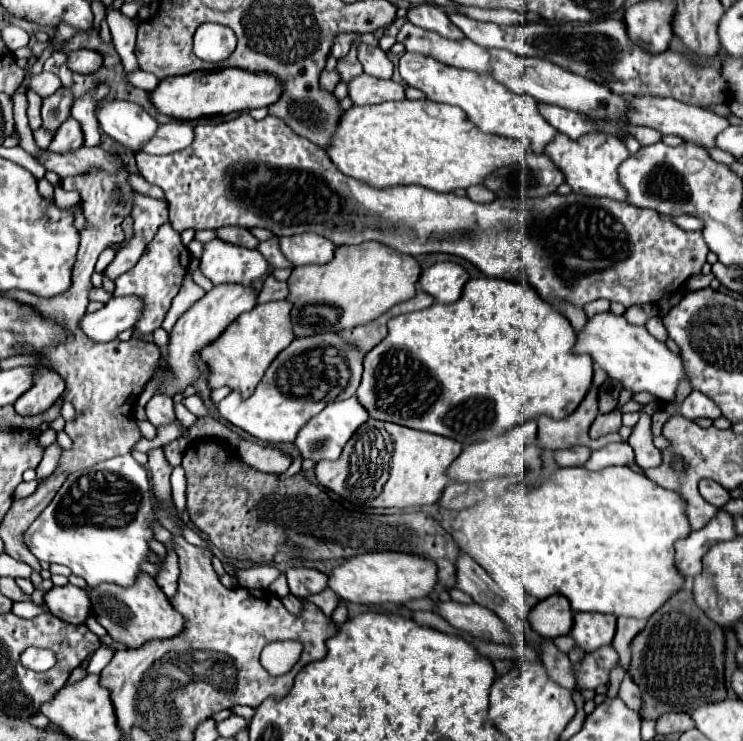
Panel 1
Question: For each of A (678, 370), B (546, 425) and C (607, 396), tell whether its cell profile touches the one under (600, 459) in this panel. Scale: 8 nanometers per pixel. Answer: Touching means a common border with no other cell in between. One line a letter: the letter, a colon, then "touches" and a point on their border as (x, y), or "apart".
A: apart
B: touches (599, 448)
C: apart

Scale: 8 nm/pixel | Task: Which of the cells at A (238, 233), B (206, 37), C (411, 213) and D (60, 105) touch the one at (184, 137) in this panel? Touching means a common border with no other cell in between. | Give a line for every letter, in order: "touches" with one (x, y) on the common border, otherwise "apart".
A: apart
B: apart
C: touches (172, 151)
D: apart

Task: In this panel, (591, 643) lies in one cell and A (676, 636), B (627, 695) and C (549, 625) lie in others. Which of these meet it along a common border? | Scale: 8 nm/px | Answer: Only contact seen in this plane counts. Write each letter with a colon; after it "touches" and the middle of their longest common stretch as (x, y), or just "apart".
A: touches (615, 630)
B: apart
C: touches (572, 623)

